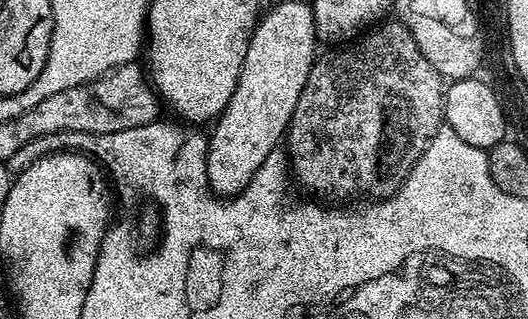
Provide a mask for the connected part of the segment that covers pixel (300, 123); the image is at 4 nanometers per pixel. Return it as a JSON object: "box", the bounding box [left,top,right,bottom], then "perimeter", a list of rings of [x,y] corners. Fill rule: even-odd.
{"box":[286,21,445,200],"perimeter":[[[381,21],[375,28],[369,29],[355,40],[349,41],[339,48],[329,49],[332,50],[329,54],[321,53],[312,63],[310,76],[306,80],[306,88],[302,88],[302,96],[298,96],[298,104],[294,108],[294,116],[290,120],[286,135],[287,163],[290,166],[296,162],[296,174],[300,174],[300,178],[304,178],[304,182],[308,182],[308,186],[312,186],[312,194],[317,199],[352,198],[355,194],[369,194],[372,200],[391,198],[399,190],[401,184],[408,179],[414,164],[424,155],[424,150],[431,144],[432,137],[439,132],[444,122],[445,79],[441,78],[439,72],[434,68],[434,64],[430,64],[430,60],[426,60],[426,56],[422,56],[418,44],[414,44],[414,38],[410,36],[403,21],[388,21]],[[332,138],[384,138],[384,146],[392,146],[392,142],[388,142],[388,138],[404,138],[404,142],[400,142],[400,150],[384,150],[384,154],[376,154],[376,158],[336,158],[336,162],[332,162]]]}

